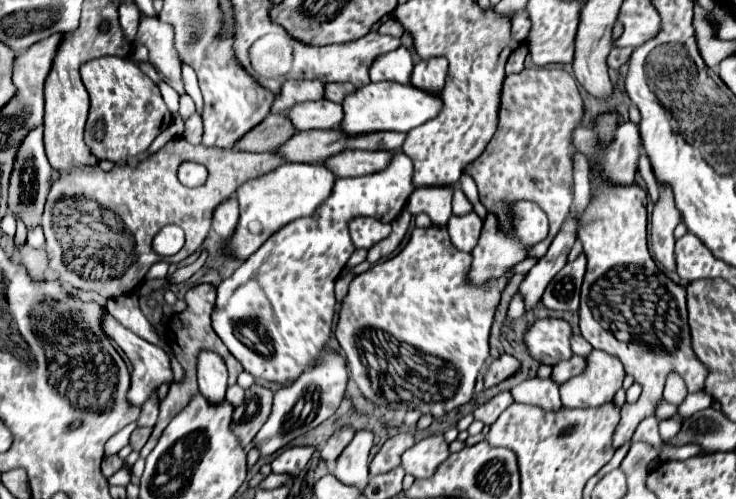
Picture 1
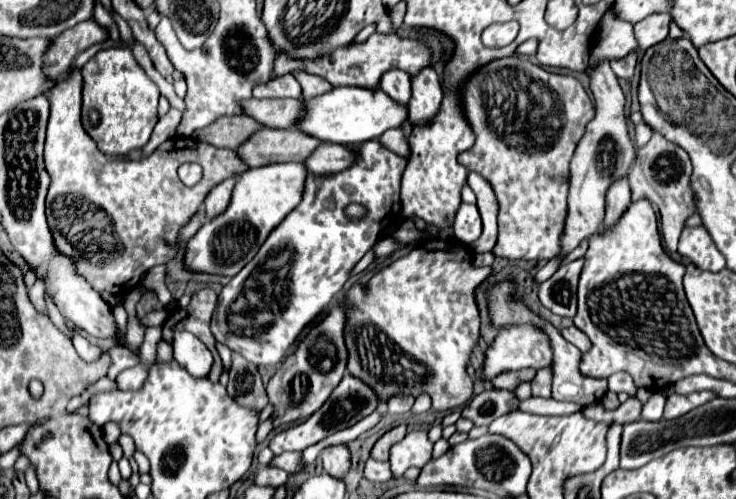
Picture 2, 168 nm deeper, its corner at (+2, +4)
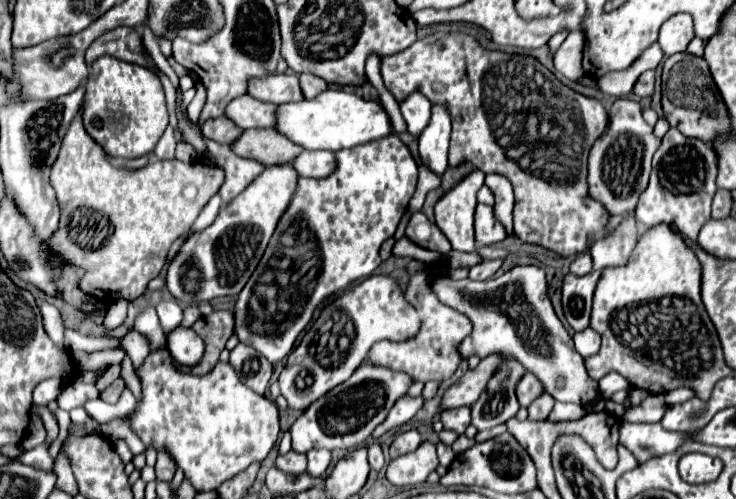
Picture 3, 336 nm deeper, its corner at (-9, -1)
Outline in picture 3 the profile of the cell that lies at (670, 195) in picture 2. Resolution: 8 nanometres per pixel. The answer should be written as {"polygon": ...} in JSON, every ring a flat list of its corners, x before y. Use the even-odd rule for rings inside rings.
{"polygon":[[670,128,652,160,650,184,640,196,635,218,638,229,645,231,663,220,674,220,674,228,696,240,700,228,710,220,710,204,716,192,716,154,708,142,686,138,678,128]]}

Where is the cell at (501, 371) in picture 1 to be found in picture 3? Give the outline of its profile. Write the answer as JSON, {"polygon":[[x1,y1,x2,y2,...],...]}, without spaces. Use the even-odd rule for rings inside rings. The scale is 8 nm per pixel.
{"polygon":[[526,372,522,376,522,380,518,382,518,388,516,388,516,396,518,396,518,402,522,408,530,406,538,396,542,396,544,388,540,384,540,380,536,376,532,376,530,372]]}

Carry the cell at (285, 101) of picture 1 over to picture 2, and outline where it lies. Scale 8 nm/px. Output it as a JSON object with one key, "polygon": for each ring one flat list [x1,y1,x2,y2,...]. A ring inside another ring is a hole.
{"polygon":[[283,75,277,79,271,79,267,83,261,83,253,89,253,97,257,99,269,99,269,97,301,97,301,85,293,75]]}

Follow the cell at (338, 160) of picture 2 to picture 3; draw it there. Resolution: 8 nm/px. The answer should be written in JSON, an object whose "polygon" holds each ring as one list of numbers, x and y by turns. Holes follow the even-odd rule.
{"polygon":[[304,150,296,160,292,160,294,170,306,178,324,178,330,176,336,168,336,158,332,152,308,152]]}

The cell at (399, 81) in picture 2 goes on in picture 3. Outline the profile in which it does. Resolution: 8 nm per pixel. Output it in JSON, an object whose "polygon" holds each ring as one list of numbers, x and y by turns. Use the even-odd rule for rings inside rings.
{"polygon":[[414,92,400,104,400,110,402,110,402,116,408,124,408,132,414,138,418,138,420,132,428,126,428,120,432,114,430,100,426,96,422,96,420,92]]}

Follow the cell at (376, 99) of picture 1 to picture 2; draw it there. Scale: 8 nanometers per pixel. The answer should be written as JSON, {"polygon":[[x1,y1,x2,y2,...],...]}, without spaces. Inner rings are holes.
{"polygon":[[335,87,325,95,307,99,305,109,307,113,297,123,297,129,321,141,339,145,359,145,377,139,387,129,401,127,409,115,407,105,401,107,401,103,393,103,393,99,389,99,389,95,385,95,385,91,381,89,365,89,365,87]]}

